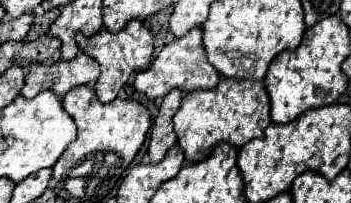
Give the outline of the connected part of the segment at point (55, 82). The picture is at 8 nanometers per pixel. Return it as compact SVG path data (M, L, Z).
M78 52L70 62L58 60L52 64L30 64L26 68L26 84L22 96L34 98L40 90L54 90L58 96L64 96L70 88L80 84L94 84L98 78L98 62L84 52Z

